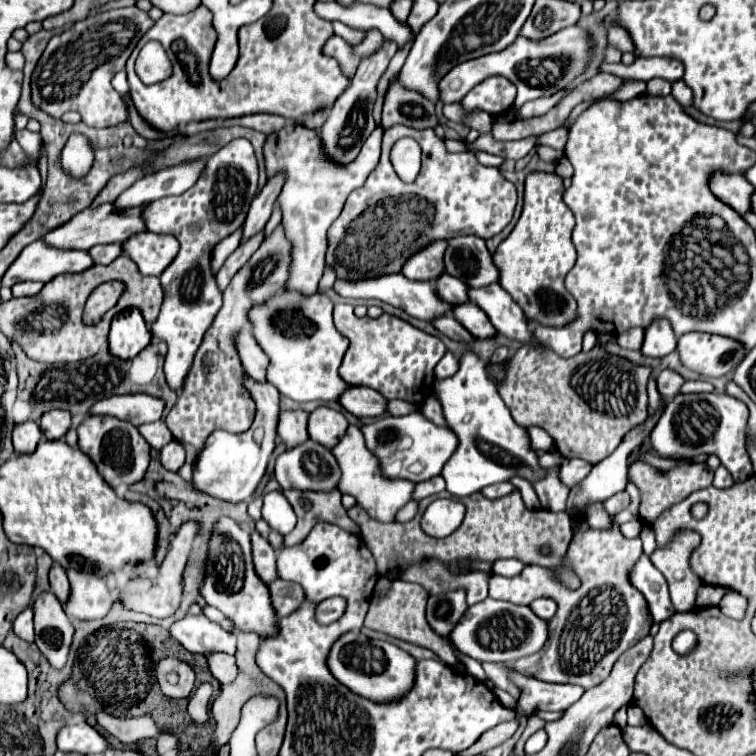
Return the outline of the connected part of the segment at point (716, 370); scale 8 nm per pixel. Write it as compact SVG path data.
M687 333L679 339L681 363L705 377L725 377L745 357L743 345L729 337L709 333Z

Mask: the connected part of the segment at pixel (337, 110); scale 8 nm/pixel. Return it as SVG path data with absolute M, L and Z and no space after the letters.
M385 39L383 45L371 53L369 57L365 57L357 69L357 75L353 79L353 83L345 89L345 93L333 103L333 107L329 109L327 121L319 133L321 143L323 143L323 151L327 155L327 159L339 163L339 165L347 165L351 161L355 161L355 157L359 155L365 139L371 135L371 131L375 129L375 121L373 121L373 105L377 99L377 81L381 79L383 71L387 69L391 57L397 51L397 43Z

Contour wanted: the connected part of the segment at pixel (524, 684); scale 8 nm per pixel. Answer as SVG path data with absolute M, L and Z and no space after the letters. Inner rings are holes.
M509 669L509 673L513 683L521 689L521 697L513 707L517 717L529 717L535 711L565 711L585 693L585 689L579 685L543 683L535 681L533 677L523 677L513 669Z

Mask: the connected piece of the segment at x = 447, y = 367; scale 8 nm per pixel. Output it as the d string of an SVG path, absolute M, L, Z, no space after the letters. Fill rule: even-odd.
M447 351L443 355L443 359L435 365L435 371L433 373L435 373L437 379L445 379L445 377L455 375L455 369L457 369L457 357L451 351Z

